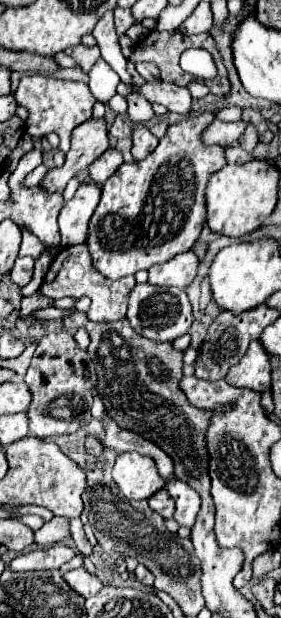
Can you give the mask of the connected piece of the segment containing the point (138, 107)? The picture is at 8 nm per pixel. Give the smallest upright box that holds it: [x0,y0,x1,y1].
[128,95,154,125]

